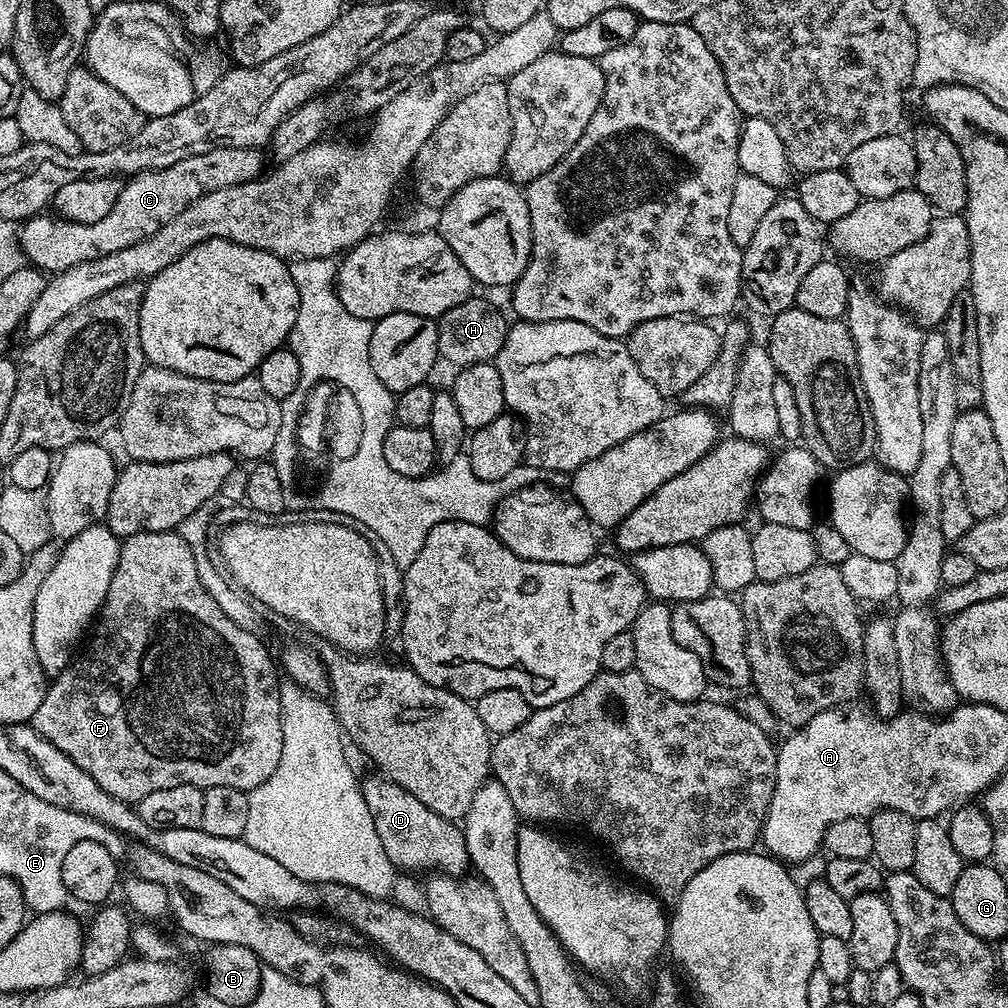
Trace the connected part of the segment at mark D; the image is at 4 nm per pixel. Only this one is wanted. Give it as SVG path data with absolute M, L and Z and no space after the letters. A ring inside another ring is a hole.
M375 775L363 777L360 789L362 798L366 798L366 810L370 810L370 818L374 818L374 830L378 830L386 858L390 858L401 873L420 872L423 868L432 867L440 874L463 877L467 873L464 871L470 868L463 831L453 821L434 814L426 802L418 802L414 794L402 790L402 786L393 780Z

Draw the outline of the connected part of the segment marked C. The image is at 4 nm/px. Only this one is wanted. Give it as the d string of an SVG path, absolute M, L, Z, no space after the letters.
M215 148L206 150L206 154L182 158L182 162L174 162L174 166L139 172L125 183L118 202L114 202L114 210L99 222L83 224L62 220L55 214L41 214L23 221L18 228L20 250L31 267L45 274L65 272L70 266L106 258L106 254L118 254L118 250L126 250L126 246L134 246L134 242L142 242L162 230L174 214L182 214L182 210L198 202L198 198L226 186L257 179L265 171L263 155L258 148Z

